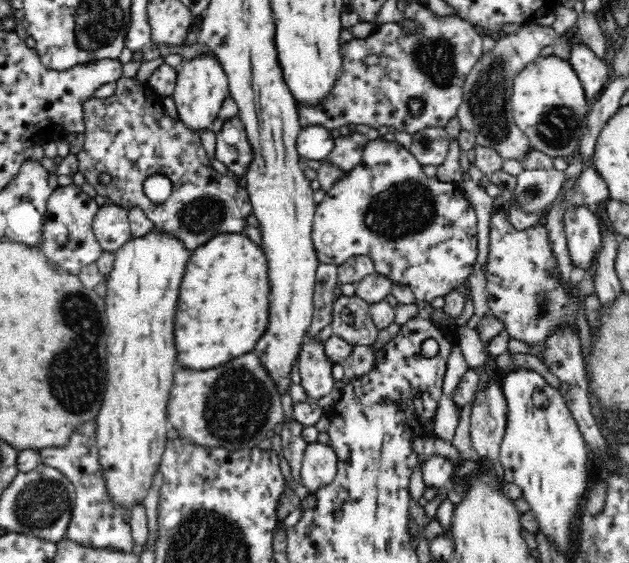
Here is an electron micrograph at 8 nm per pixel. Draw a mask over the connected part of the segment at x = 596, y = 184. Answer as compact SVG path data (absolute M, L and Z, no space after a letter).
M586 166L580 178L569 193L567 202L575 206L591 206L611 199L610 188L606 180L595 170L594 166Z

